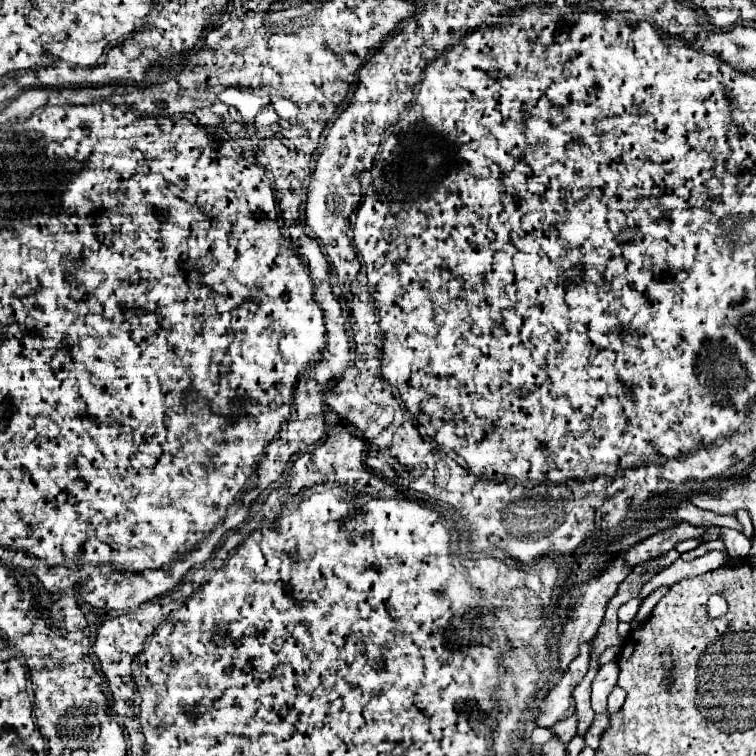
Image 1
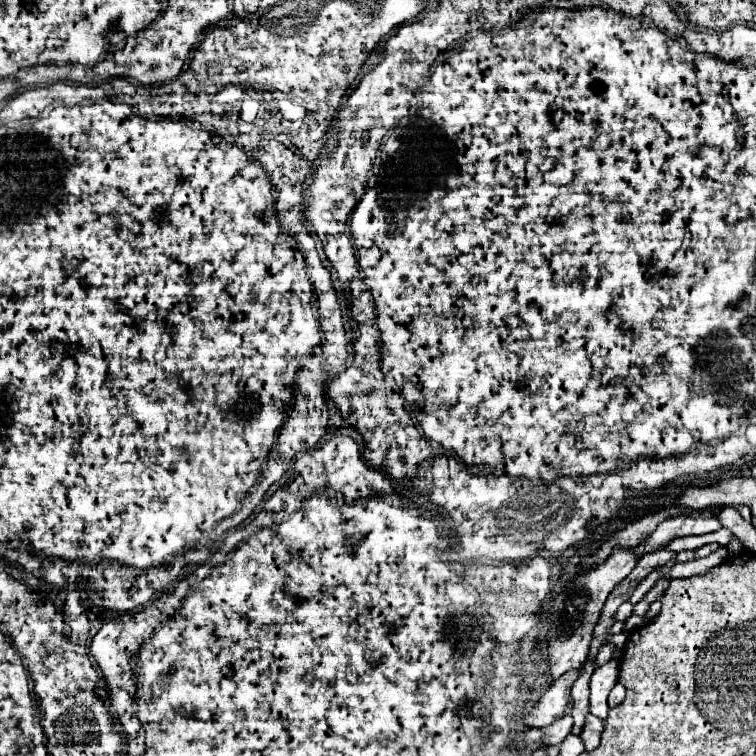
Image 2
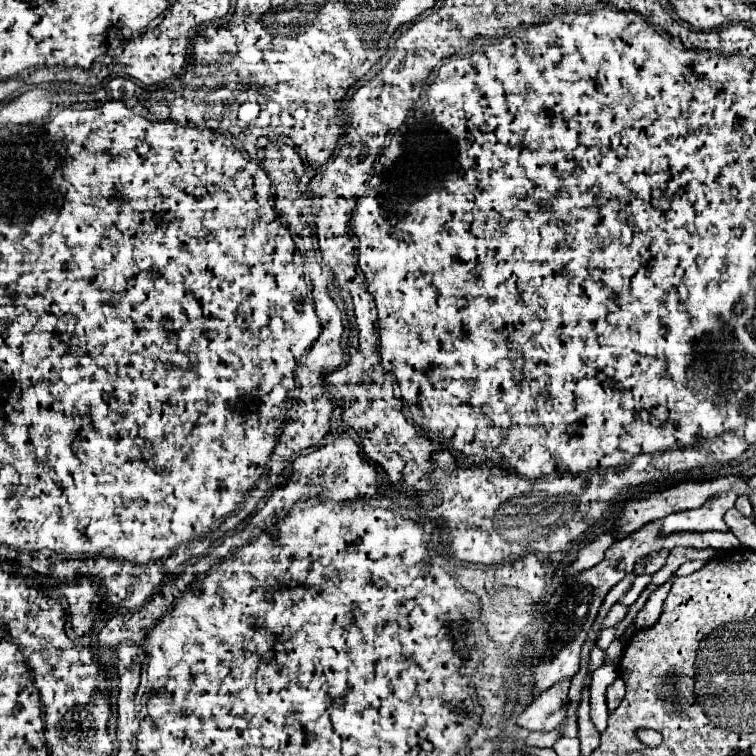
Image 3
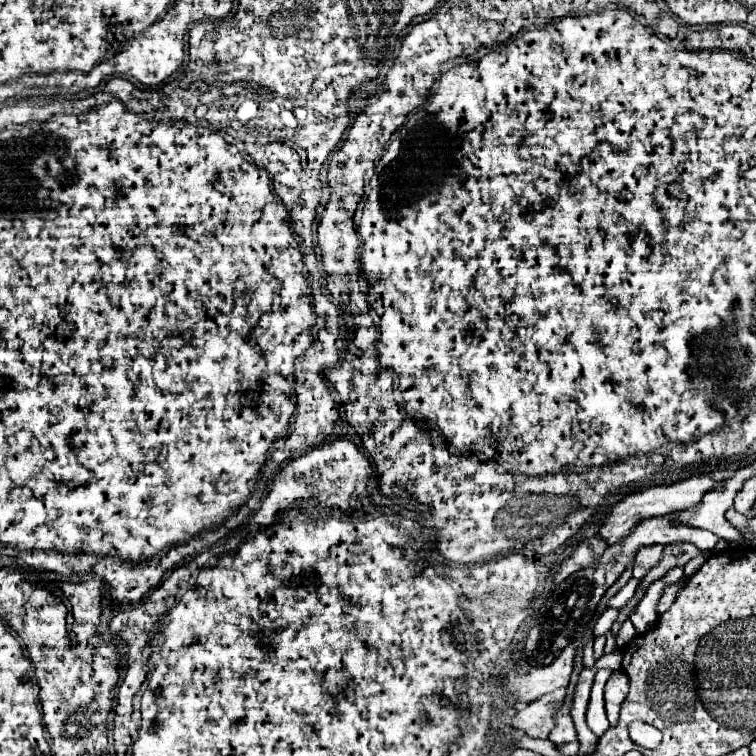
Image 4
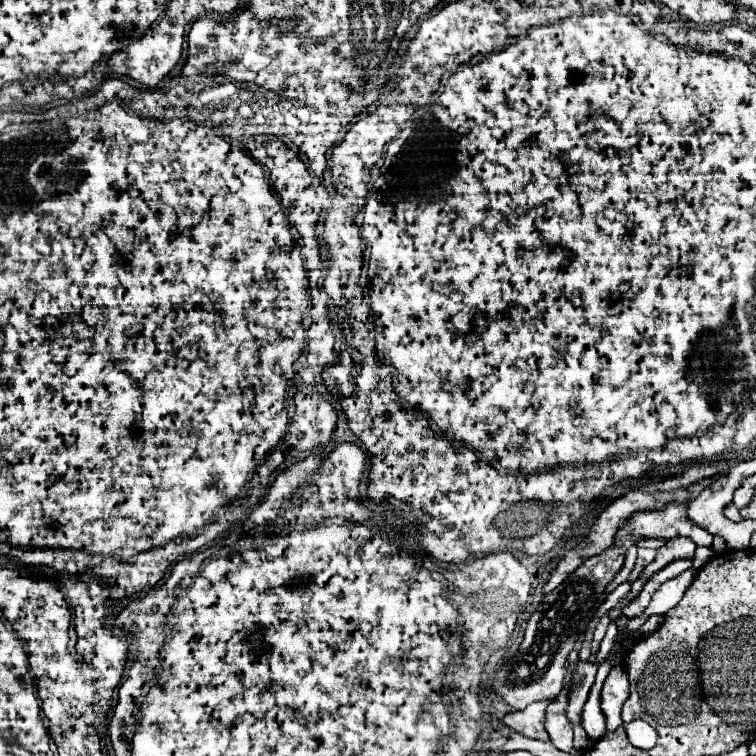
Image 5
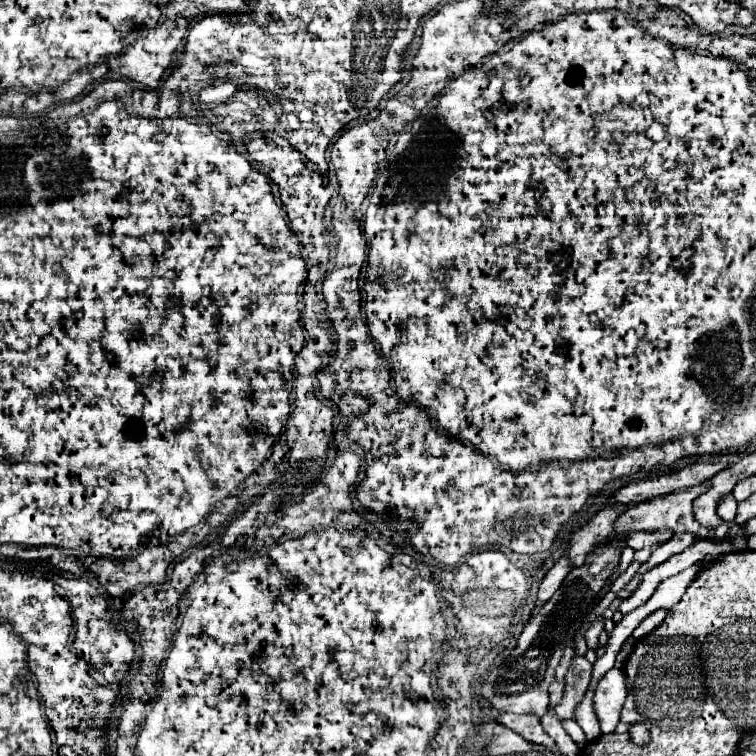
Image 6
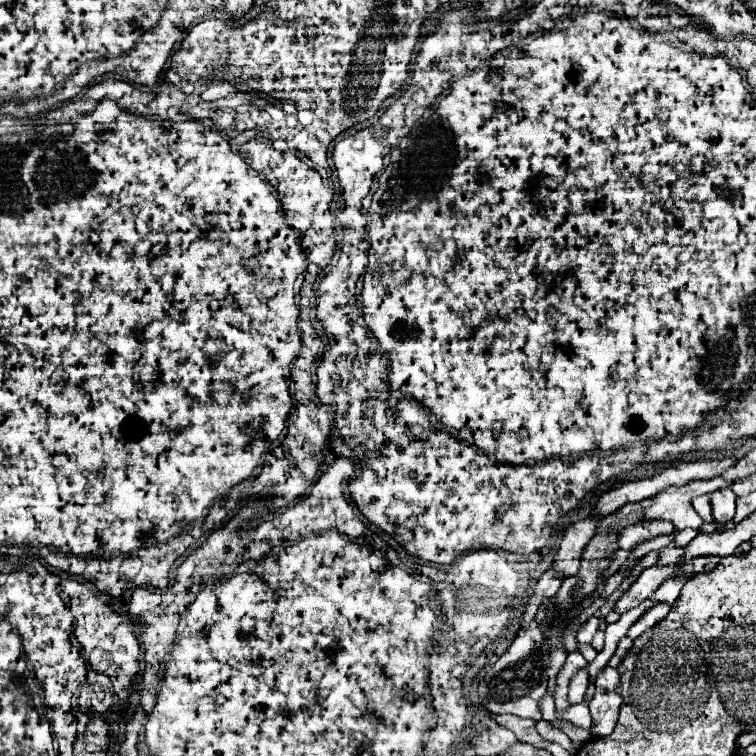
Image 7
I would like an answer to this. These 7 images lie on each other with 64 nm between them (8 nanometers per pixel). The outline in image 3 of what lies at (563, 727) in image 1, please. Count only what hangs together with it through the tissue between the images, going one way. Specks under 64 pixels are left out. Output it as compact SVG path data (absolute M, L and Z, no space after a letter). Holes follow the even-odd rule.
M560 728L548 732L548 734L532 732L532 734L528 734L528 738L524 738L524 744L526 746L534 746L534 748L550 748L558 740L558 734L560 734Z

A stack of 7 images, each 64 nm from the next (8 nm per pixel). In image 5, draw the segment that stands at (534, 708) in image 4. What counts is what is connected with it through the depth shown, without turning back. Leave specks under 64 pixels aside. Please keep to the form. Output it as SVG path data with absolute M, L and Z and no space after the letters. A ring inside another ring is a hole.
M552 700L536 702L536 704L530 704L522 712L510 712L502 718L502 722L526 738L548 742L550 738L548 738L548 732L544 730L544 716L546 716L546 708L550 702Z

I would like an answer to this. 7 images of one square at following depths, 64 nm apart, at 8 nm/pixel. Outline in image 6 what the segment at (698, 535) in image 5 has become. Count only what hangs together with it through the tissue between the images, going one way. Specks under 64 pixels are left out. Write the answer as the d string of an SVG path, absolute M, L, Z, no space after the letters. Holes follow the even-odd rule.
M708 482L700 484L700 486L692 486L688 490L678 490L678 492L670 492L666 496L656 496L654 500L646 500L646 502L640 502L636 506L630 506L626 508L624 512L620 512L620 516L616 518L616 524L614 524L614 534L612 534L612 546L616 542L620 542L624 538L624 534L628 530L656 530L656 528L670 528L674 532L694 532L698 536L698 530L700 530L700 524L698 520L694 518L694 512L692 512L692 500L698 498L702 492L706 492L710 488Z

